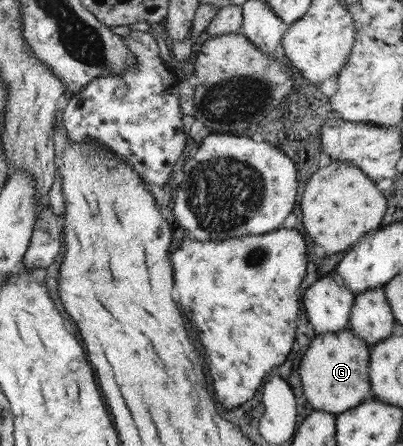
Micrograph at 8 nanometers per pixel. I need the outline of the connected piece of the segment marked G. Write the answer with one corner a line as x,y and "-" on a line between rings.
349,326
335,332
314,335
298,367
303,394
309,406
315,411
336,415
365,400
370,394
369,351
368,344

